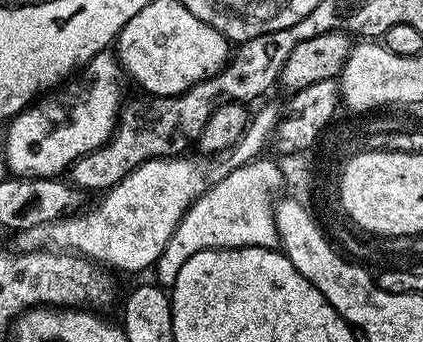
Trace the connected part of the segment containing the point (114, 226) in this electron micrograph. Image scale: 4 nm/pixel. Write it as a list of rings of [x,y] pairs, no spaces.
[[[259,105],[253,111],[246,131],[232,144],[232,148],[221,150],[219,154],[202,154],[198,158],[175,156],[173,158],[153,158],[140,164],[120,184],[101,195],[98,206],[93,204],[71,212],[65,218],[40,224],[36,228],[17,231],[17,249],[52,250],[77,254],[79,258],[89,258],[103,268],[117,270],[149,271],[158,261],[160,252],[172,240],[172,232],[180,224],[184,212],[206,190],[210,190],[228,172],[236,172],[244,164],[255,161],[270,146],[270,138],[280,117],[280,110],[274,106]]]

